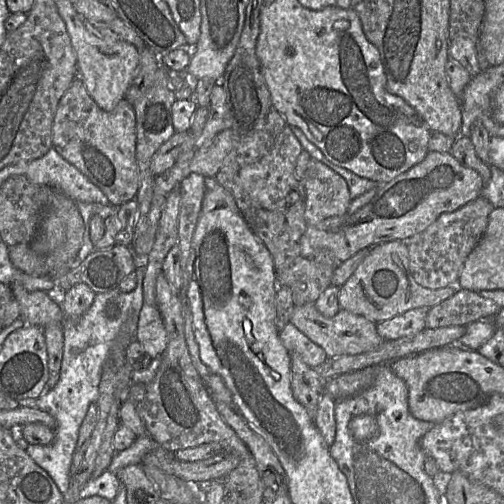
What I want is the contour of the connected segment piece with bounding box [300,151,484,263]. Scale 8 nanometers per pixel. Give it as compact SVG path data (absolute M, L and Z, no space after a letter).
M431 152L420 163L385 184L379 184L373 199L354 213L327 218L315 226L307 226L300 239L301 256L312 258L318 250L330 251L338 262L357 252L394 240L407 241L429 227L442 213L453 212L480 196L484 186L481 175L463 166L450 152Z

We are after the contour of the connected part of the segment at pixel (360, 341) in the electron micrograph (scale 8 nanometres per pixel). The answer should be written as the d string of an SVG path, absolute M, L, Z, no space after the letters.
M315 303L295 306L290 322L310 341L320 346L328 358L369 352L384 341L377 333L377 323L342 309L335 316L326 318L317 310Z

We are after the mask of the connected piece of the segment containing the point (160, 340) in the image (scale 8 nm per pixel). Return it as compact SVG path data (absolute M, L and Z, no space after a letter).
M143 304L138 317L135 340L140 342L145 354L152 359L164 353L168 345L168 335L157 306Z

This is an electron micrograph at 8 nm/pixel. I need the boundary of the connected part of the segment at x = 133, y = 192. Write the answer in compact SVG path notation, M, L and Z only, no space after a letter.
M75 78L58 103L52 142L56 151L95 184L111 205L120 207L136 199L140 186L136 160L136 114L126 98L112 111L104 111L89 95L83 82Z

